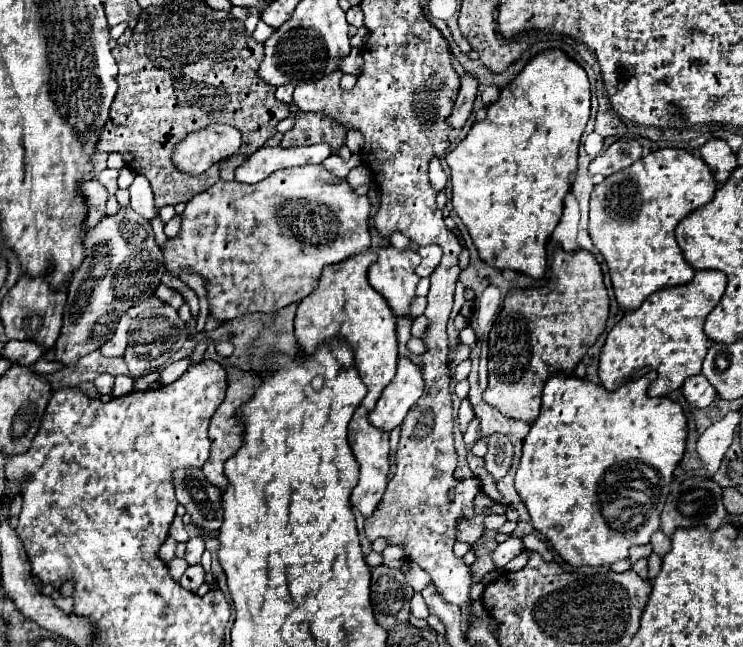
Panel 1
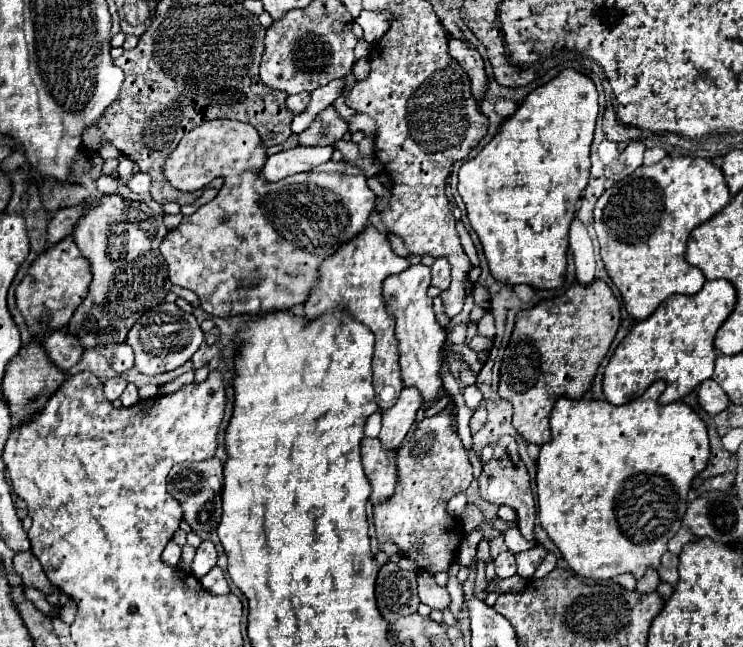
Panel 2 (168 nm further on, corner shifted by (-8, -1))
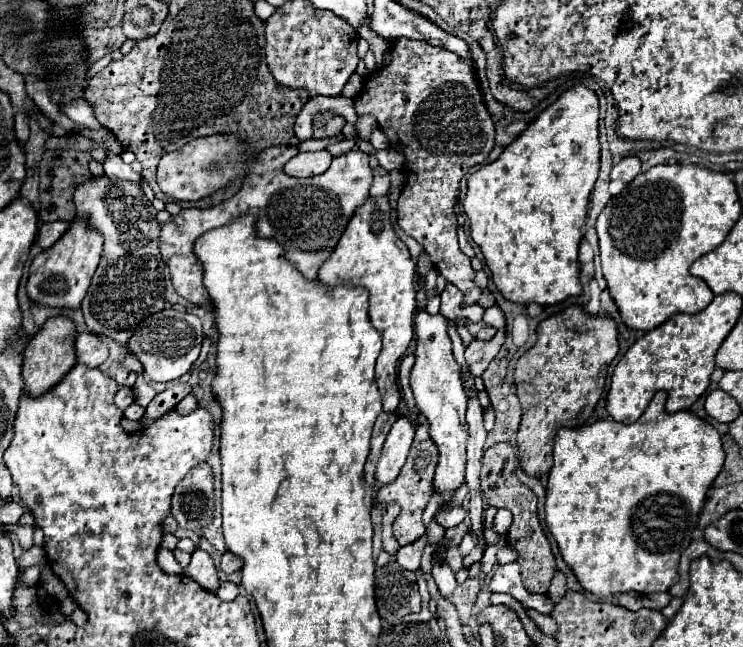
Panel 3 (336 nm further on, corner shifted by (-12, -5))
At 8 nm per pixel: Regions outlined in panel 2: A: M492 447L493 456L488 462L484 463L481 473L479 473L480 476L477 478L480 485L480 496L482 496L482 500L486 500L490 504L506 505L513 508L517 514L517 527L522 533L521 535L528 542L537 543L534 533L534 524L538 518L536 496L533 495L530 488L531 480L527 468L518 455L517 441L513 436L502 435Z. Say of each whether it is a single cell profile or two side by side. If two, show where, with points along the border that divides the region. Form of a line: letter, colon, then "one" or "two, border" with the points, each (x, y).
A: one

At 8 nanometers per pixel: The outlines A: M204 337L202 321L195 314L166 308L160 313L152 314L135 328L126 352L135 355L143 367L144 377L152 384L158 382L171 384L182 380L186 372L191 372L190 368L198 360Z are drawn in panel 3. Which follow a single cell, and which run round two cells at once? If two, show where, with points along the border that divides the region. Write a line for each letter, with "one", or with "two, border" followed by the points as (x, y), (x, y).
A: one

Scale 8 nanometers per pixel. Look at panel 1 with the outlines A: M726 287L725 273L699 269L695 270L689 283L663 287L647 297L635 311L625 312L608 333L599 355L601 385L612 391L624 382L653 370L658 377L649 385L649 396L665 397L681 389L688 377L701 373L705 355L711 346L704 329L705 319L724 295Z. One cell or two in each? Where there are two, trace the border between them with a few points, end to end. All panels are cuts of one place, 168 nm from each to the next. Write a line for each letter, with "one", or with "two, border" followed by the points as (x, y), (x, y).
A: one

